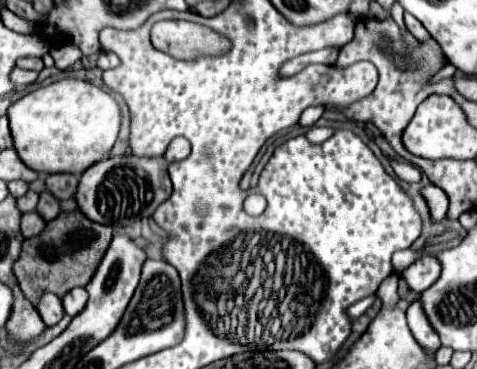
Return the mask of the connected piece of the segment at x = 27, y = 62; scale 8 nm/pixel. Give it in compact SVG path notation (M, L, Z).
M20 57L16 61L16 65L22 67L22 69L34 69L34 71L42 71L42 67L44 67L40 57Z

